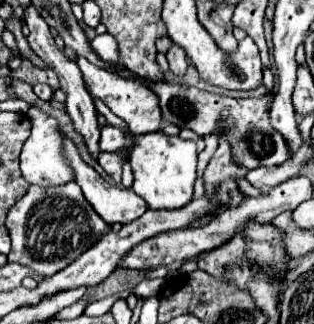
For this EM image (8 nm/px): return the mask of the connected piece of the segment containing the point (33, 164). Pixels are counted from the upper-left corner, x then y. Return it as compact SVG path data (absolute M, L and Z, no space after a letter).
M30 109L26 115L32 123L32 129L30 129L30 137L24 143L24 149L20 153L22 177L30 185L44 185L44 187L62 185L62 183L72 181L72 169L62 159L62 135L58 129L58 121L40 109Z

